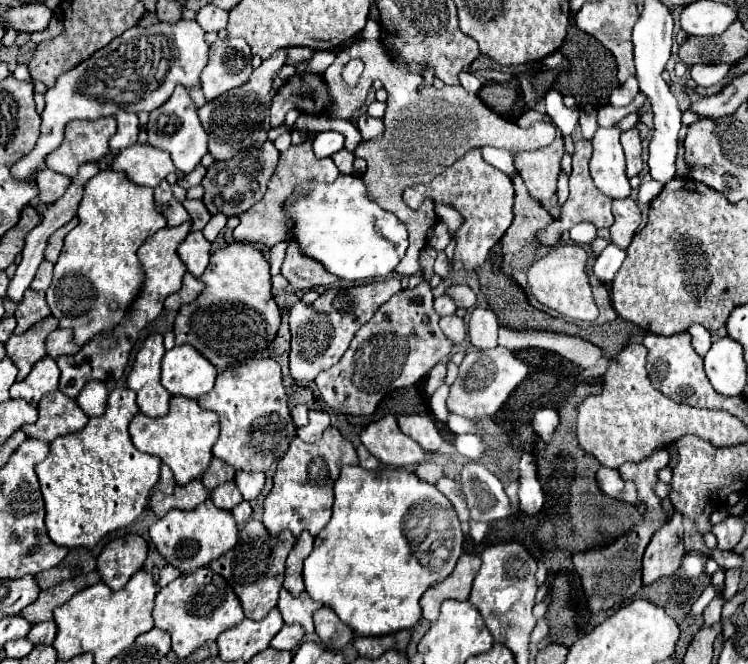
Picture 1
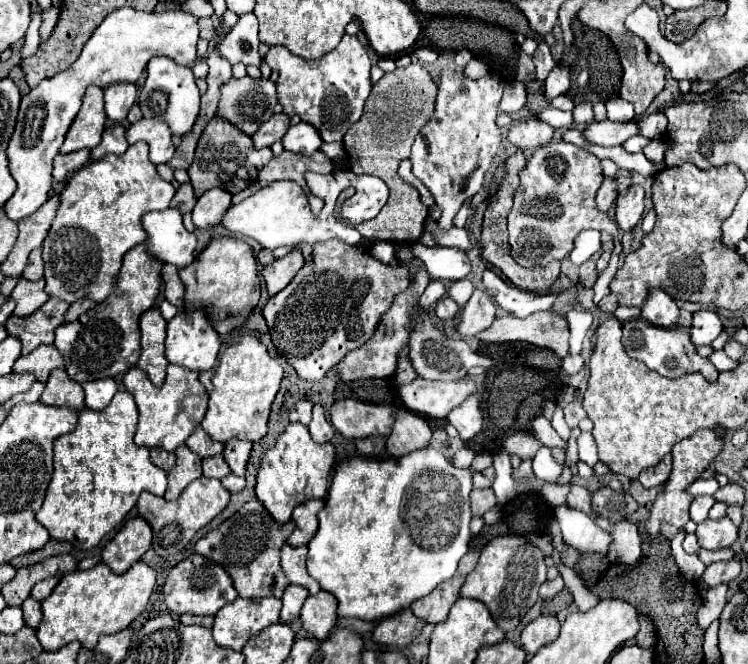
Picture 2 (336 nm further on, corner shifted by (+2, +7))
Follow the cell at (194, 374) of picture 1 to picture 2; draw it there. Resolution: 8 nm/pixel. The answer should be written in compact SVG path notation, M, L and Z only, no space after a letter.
M200 310L178 312L168 322L166 360L170 364L176 364L176 366L182 366L182 368L188 368L188 370L196 370L196 372L206 372L206 370L214 368L216 358L218 358L218 350L220 350L220 336L212 328L212 324L208 322L204 312L200 312Z

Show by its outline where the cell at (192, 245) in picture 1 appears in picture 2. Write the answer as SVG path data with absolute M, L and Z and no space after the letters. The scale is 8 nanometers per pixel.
M168 208L162 212L148 212L142 218L148 232L148 250L160 260L184 268L194 260L196 236L182 224L182 212Z

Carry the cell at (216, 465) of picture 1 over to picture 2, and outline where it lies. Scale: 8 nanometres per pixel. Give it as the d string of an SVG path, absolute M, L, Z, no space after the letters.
M196 428L196 432L190 436L188 444L192 448L192 452L196 452L200 458L210 458L210 456L218 456L224 450L224 444L208 438L208 434L204 434L202 428Z

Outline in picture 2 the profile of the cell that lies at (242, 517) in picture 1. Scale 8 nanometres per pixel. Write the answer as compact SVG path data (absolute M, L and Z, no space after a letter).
M228 474L228 478L224 478L224 480L222 480L222 486L224 486L228 492L232 492L232 494L238 494L238 492L242 492L242 490L244 490L244 486L246 486L246 480L244 480L244 478L240 478L240 476Z

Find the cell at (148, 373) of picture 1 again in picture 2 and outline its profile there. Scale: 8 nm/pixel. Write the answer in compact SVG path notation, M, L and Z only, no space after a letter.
M150 308L140 316L142 332L142 352L136 362L136 368L144 370L154 386L162 386L166 378L168 360L164 356L164 338L166 338L166 320L158 308Z

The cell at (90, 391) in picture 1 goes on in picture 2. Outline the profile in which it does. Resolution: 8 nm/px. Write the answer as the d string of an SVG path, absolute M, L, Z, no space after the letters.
M102 378L102 380L92 380L92 382L84 382L82 384L84 392L86 392L86 408L90 410L102 410L110 404L110 400L114 398L118 386L112 378Z

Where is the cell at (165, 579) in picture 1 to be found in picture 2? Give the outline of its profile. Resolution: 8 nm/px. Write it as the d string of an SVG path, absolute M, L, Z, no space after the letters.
M254 498L246 502L234 516L212 528L204 538L200 538L194 546L194 552L220 564L232 578L240 598L282 598L288 580L280 570L280 548L286 544L292 530L294 522L278 524L262 506L262 502Z

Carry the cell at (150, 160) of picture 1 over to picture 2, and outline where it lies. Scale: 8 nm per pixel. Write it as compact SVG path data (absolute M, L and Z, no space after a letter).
M142 118L128 128L126 138L128 138L128 144L136 144L140 140L146 142L150 146L150 162L156 166L168 164L170 158L174 156L170 130L162 122L148 122L146 118Z

